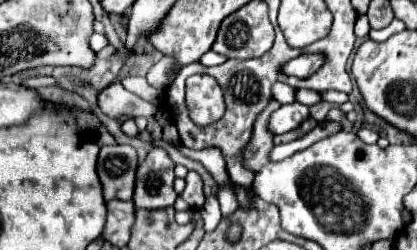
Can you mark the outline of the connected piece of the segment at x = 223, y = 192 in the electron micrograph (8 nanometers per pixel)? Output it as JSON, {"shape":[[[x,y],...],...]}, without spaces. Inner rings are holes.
{"shape":[[[220,186],[218,202],[220,202],[220,208],[222,208],[222,218],[230,218],[238,210],[236,196],[234,196],[234,192],[228,186]]]}

